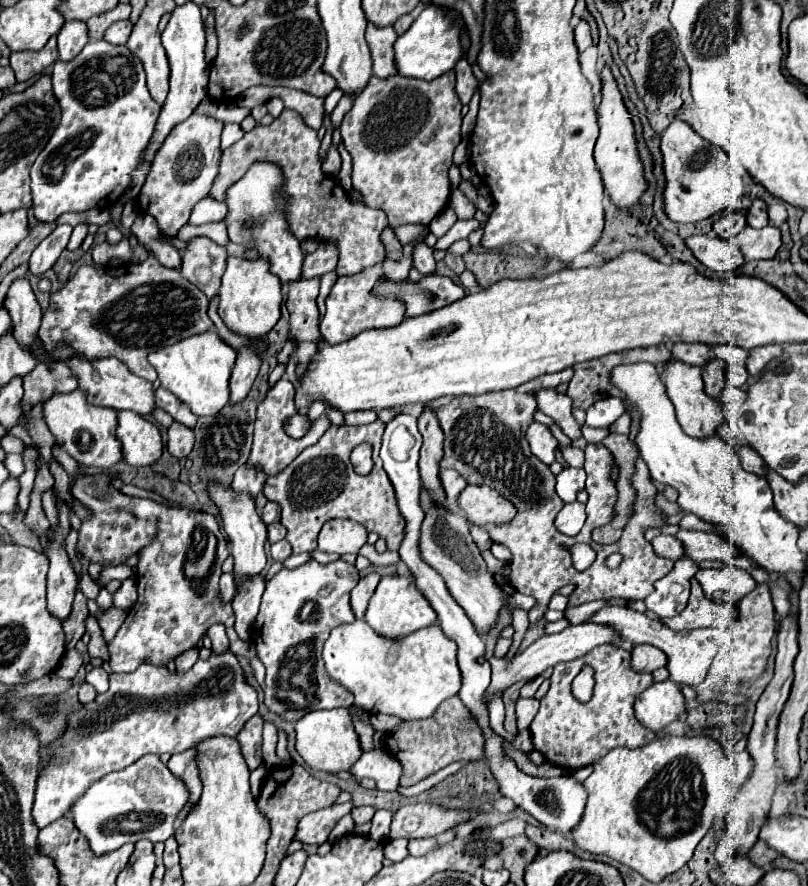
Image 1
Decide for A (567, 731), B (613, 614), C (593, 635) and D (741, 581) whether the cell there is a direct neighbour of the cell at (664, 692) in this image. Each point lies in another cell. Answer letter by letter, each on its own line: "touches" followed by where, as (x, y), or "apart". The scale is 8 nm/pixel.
A: touches (635, 713)
B: touches (674, 682)
C: apart
D: apart

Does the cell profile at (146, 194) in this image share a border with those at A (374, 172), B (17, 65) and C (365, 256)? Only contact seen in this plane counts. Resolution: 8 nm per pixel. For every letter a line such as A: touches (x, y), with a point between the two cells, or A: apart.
A: apart
B: apart
C: touches (216, 173)

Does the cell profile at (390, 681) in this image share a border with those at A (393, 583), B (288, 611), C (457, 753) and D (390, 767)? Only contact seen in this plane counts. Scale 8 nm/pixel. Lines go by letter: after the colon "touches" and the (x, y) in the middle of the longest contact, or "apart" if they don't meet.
A: touches (394, 638)
B: touches (325, 667)
C: touches (433, 713)
D: apart

